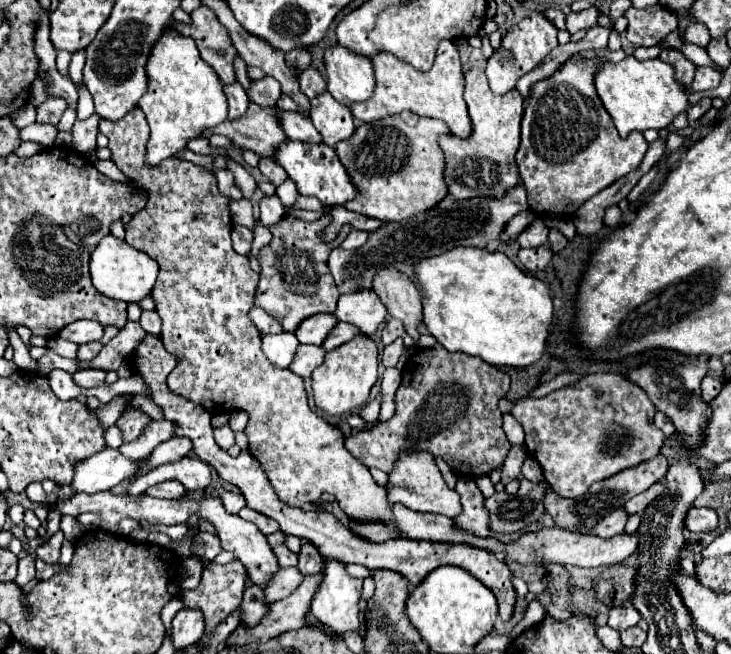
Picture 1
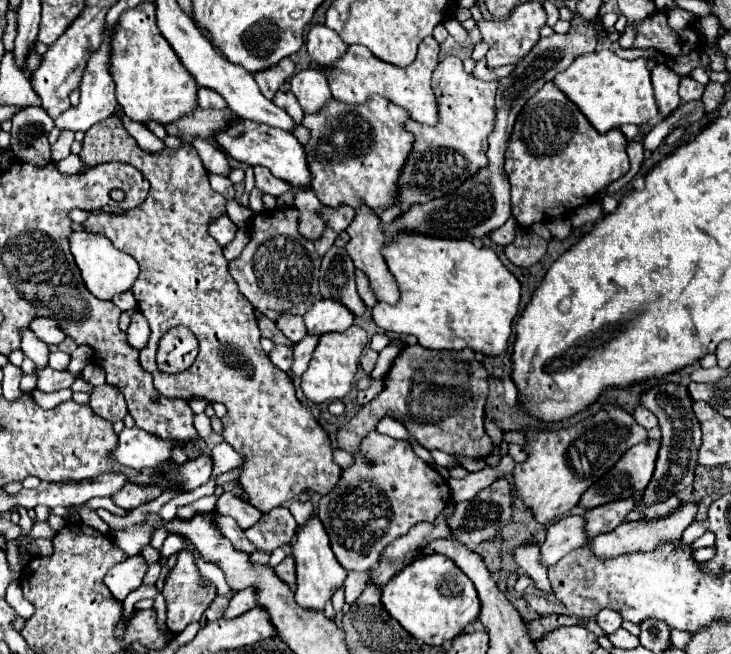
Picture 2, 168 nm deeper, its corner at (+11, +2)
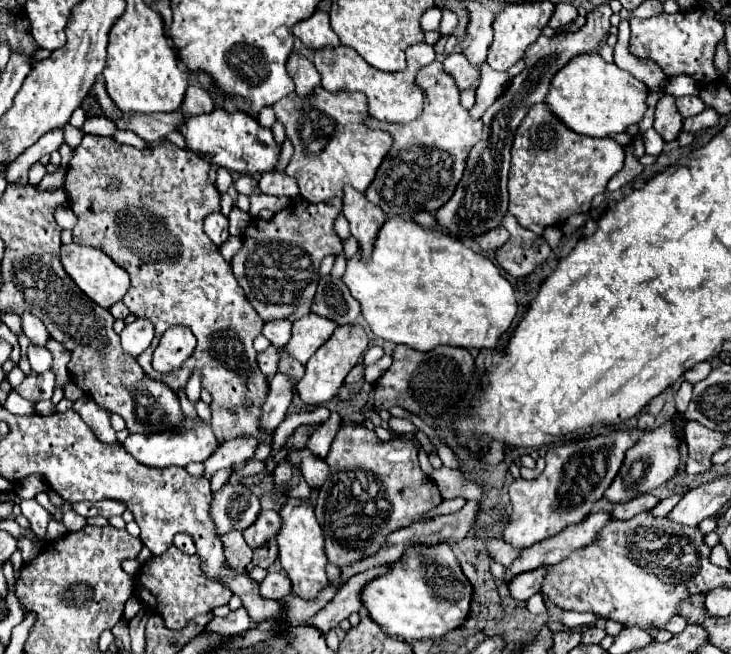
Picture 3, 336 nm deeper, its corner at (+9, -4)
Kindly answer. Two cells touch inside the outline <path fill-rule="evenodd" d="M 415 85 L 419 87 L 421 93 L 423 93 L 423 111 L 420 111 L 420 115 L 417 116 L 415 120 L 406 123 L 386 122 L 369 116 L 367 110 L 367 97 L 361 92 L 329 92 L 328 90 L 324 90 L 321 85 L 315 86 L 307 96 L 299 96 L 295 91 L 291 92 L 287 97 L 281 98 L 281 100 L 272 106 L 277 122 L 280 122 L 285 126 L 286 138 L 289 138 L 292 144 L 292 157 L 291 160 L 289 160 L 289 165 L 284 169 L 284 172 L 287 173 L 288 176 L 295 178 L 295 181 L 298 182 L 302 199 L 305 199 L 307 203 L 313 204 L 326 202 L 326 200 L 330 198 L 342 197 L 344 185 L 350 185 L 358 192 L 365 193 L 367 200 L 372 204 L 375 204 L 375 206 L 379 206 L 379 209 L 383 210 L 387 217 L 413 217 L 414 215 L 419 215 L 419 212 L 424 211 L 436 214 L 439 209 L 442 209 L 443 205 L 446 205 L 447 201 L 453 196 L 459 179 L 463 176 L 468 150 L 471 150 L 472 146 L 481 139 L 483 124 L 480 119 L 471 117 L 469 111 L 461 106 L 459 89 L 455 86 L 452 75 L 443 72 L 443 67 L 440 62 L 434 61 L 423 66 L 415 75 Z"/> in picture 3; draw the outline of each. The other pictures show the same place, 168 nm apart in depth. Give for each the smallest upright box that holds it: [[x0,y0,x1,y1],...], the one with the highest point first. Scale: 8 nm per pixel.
[[363,61,482,217],[272,85,392,203]]

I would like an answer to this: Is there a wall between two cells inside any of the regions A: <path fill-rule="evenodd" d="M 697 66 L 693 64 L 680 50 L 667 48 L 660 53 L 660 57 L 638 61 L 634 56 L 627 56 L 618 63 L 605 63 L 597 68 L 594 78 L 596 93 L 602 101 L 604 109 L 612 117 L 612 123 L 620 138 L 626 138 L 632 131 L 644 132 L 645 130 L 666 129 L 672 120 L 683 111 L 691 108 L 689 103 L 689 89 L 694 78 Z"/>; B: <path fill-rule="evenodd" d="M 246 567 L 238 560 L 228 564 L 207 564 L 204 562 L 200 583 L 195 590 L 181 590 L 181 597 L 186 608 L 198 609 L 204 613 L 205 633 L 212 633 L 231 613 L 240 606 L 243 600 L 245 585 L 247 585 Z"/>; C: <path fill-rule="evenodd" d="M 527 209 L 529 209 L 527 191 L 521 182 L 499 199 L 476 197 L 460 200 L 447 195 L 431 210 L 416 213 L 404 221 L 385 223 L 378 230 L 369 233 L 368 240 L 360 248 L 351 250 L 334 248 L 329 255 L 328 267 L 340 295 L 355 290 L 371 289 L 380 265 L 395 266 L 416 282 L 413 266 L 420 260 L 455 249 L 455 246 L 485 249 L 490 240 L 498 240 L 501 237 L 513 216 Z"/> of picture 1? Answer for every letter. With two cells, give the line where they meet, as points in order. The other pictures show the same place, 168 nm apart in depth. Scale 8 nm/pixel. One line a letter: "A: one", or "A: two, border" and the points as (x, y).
A: two, border (659, 59), (672, 66), (674, 78), (687, 92)
B: one
C: one

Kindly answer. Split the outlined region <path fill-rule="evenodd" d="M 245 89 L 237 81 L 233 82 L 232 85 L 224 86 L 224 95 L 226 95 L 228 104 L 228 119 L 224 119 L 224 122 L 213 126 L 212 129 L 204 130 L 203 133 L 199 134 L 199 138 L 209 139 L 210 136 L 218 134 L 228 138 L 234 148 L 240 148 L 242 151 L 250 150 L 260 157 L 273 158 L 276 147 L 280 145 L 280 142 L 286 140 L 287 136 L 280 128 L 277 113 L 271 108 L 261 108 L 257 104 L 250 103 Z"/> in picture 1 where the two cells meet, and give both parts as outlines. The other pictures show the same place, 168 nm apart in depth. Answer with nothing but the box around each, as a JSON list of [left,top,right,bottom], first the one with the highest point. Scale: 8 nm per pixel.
[[224,81,251,120],[199,103,287,158]]

